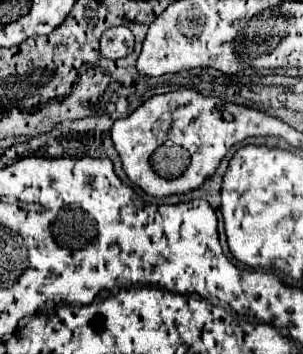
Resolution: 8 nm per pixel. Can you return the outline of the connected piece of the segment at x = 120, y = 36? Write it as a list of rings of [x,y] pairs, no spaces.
[[[122,27],[122,31],[112,31],[112,35],[104,33],[100,39],[100,51],[108,59],[120,59],[134,51],[134,35],[128,27]]]

